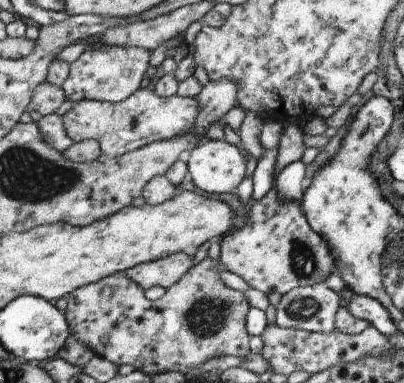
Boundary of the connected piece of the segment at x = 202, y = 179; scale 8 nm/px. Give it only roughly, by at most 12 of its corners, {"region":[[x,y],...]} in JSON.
{"region":[[200,144],[188,164],[208,194],[237,193],[247,180],[242,150]]}

